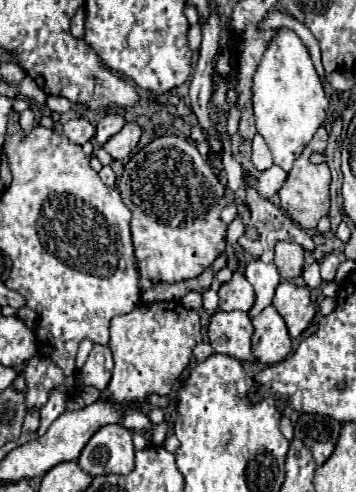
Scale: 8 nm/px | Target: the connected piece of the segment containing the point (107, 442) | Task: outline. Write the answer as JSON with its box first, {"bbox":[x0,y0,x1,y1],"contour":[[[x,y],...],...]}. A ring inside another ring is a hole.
{"bbox":[78,424,134,476],"contour":[[[120,424],[102,426],[84,446],[78,464],[90,476],[130,474],[134,470],[132,432]]]}

